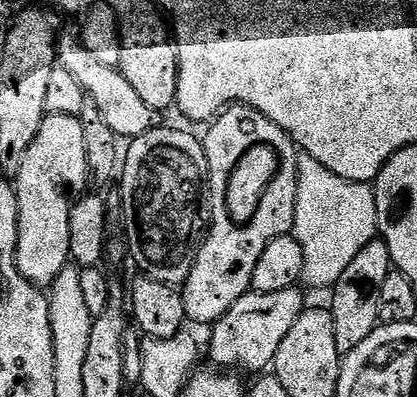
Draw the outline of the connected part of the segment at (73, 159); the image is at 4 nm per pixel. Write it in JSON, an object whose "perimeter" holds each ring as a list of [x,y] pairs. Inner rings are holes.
{"perimeter":[[[47,113],[40,123],[40,131],[36,131],[36,139],[32,139],[32,147],[28,147],[28,155],[24,155],[24,163],[20,163],[20,171],[16,175],[18,191],[18,247],[16,264],[18,272],[24,275],[33,285],[49,287],[54,280],[71,264],[69,217],[70,209],[75,202],[87,192],[90,171],[86,158],[84,143],[84,127],[81,117],[72,115],[56,115]]]}

